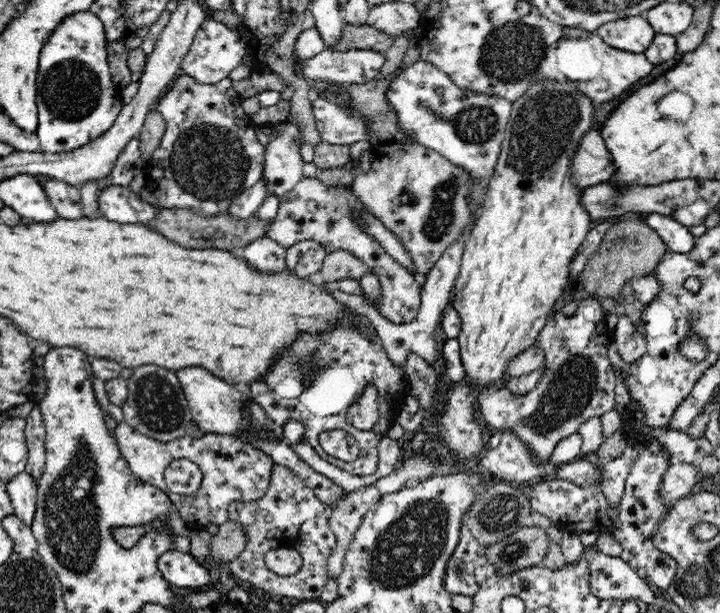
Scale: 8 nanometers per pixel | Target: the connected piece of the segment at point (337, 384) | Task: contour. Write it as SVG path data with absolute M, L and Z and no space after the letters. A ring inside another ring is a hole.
M366 317L352 318L350 322L338 322L332 332L324 334L300 334L296 342L282 352L268 374L262 380L249 383L250 396L256 401L281 429L288 421L298 420L305 426L304 438L323 460L330 460L329 454L321 447L321 432L344 429L359 442L360 454L356 463L346 466L346 471L356 476L366 476L378 470L377 446L380 438L388 434L390 424L397 421L396 410L401 410L410 385L405 367L394 365L377 332ZM366 386L375 386L379 394L380 415L376 431L366 433L346 422L346 412L356 402Z

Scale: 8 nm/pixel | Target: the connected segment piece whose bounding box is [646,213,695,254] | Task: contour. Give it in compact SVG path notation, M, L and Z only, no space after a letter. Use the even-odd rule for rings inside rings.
M648 213L646 225L652 228L671 252L688 254L694 248L694 235L686 226L668 216Z

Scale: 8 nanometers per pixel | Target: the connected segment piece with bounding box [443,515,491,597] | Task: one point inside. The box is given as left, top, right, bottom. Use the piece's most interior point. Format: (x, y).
(467, 568)

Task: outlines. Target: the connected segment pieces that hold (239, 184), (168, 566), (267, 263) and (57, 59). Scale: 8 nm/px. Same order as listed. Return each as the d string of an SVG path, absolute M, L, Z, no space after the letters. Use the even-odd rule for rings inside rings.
M181 75L175 82L172 88L166 92L165 96L158 100L157 106L155 108L165 120L165 133L162 136L158 146L155 148L150 163L148 165L143 165L142 170L145 175L146 184L144 188L152 195L157 201L156 209L190 209L194 213L204 215L204 217L214 217L217 215L222 215L227 213L228 208L232 206L232 202L252 186L256 185L260 180L264 168L264 146L256 139L256 132L254 131L257 124L252 121L252 117L247 115L242 109L241 102L243 97L236 92L234 88L233 81L226 77L224 80L219 80L216 84L202 84L196 79L188 76Z
M169 550L157 560L157 567L162 576L174 586L202 590L217 585L212 582L208 569L189 552Z
M266 236L254 240L244 247L244 260L250 268L258 272L284 272L286 265L286 248Z
M89 10L66 16L38 58L37 109L35 134L44 153L70 152L96 140L114 124L124 103L121 89L113 81L107 59L103 22Z

